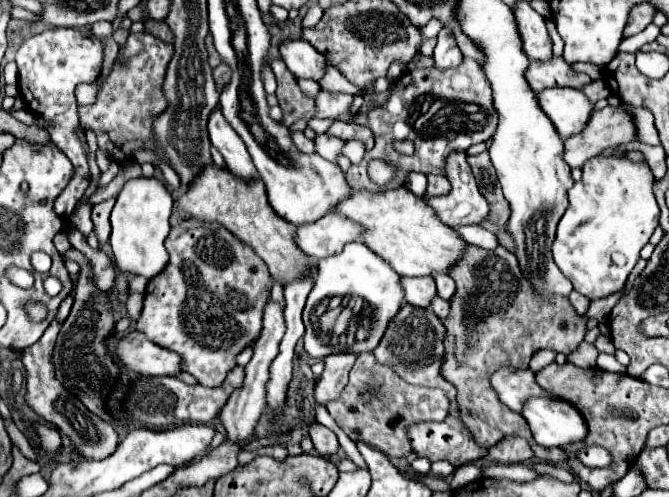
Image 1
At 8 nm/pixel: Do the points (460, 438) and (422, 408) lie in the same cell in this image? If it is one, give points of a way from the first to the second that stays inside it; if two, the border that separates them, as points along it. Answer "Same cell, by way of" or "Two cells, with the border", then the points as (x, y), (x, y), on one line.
Two cells, with the border (412, 450), (410, 440), (408, 439), (407, 430), (412, 425), (421, 422), (445, 421), (446, 417), (448, 416), (449, 408), (451, 407), (451, 402)

